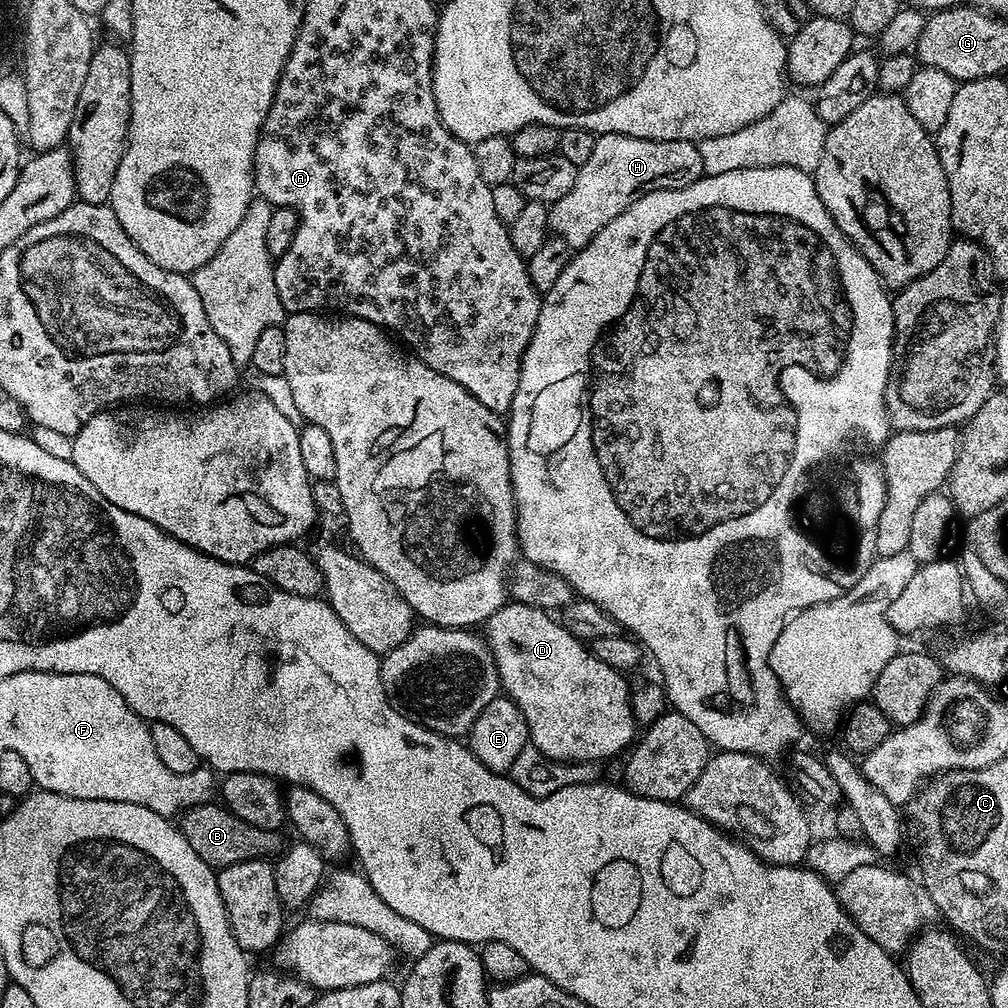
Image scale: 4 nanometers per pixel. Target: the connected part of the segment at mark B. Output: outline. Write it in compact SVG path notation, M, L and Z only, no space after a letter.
M220 802L199 804L188 809L179 817L178 827L186 842L194 846L194 854L198 854L198 858L202 858L202 862L209 864L213 870L229 868L247 860L268 860L282 848L279 831L267 832L258 826L250 826L250 822L242 822L242 818L228 811Z

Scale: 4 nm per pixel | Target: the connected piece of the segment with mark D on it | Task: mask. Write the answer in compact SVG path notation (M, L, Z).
M506 602L487 620L488 649L496 659L503 695L509 696L524 715L531 747L539 750L549 760L561 762L608 760L611 756L618 755L624 747L627 749L638 736L638 725L635 716L632 715L629 677L623 672L614 670L614 666L606 666L606 662L598 662L598 658L594 658L591 650L570 635L559 619L552 617L551 620L548 616L551 615L543 608Z

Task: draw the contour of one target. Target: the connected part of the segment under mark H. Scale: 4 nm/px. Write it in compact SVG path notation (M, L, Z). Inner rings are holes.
M605 132L597 135L590 162L576 169L573 188L549 207L548 227L568 243L569 249L587 248L639 196L667 188L685 188L703 175L702 154L693 141L643 140Z

